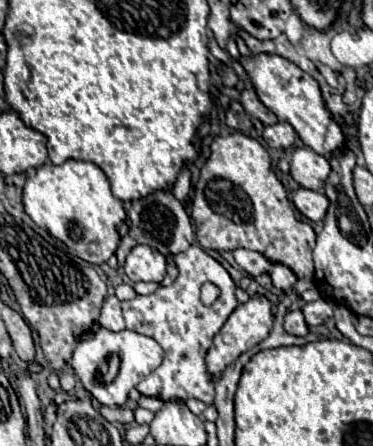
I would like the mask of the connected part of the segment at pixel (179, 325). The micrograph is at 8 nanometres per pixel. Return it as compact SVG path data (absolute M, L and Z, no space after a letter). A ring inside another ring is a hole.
M190 246L176 258L178 278L166 286L158 288L154 294L136 296L122 302L122 312L128 330L152 336L164 348L162 366L158 366L150 376L146 376L136 388L144 396L154 396L158 400L188 400L196 398L204 404L214 402L214 378L206 366L206 352L212 346L214 334L222 328L228 316L238 306L234 296L236 284L232 282L226 268L206 254L200 246ZM204 282L214 282L220 288L220 296L212 306L204 306L200 300L200 286Z

